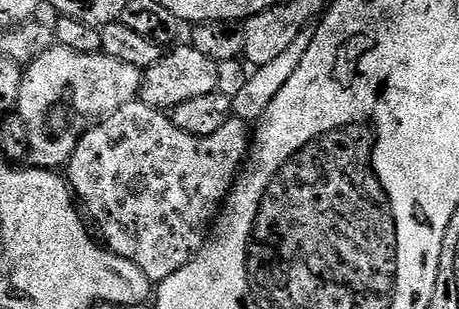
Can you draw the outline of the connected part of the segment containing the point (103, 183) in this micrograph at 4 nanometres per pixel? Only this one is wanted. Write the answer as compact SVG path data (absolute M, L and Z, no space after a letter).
M140 99L90 125L93 126L85 134L78 136L77 146L68 161L67 184L95 229L97 224L96 232L99 237L101 232L100 240L108 249L135 263L149 282L160 283L175 275L175 271L205 245L217 214L247 160L251 149L250 126L242 120L230 119L215 135L187 135L187 131L175 127L172 116L145 105Z

